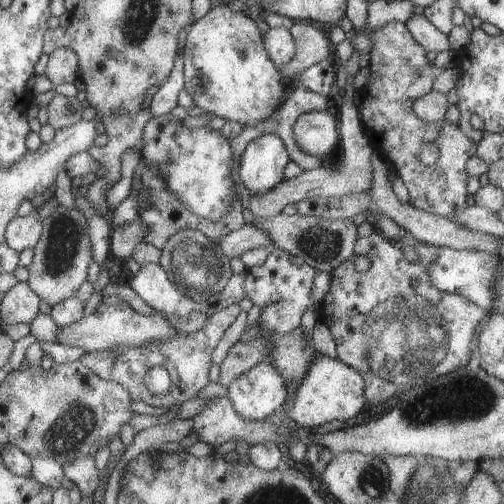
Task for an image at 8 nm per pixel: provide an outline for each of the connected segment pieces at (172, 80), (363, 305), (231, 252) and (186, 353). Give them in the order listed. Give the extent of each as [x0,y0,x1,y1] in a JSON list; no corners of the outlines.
[[149,52,184,117],[320,231,491,406],[217,223,274,259],[82,305,240,408]]

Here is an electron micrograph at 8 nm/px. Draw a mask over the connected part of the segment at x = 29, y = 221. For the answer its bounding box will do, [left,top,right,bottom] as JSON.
[6,214,45,252]

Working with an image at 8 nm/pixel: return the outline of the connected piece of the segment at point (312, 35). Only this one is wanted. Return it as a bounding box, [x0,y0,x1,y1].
[281,21,332,78]

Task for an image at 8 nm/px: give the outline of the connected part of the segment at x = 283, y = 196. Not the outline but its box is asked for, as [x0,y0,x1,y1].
[248,73,374,217]

